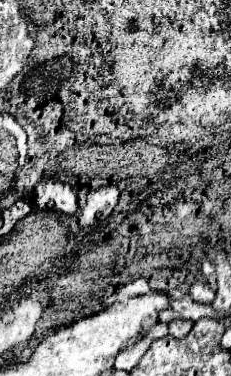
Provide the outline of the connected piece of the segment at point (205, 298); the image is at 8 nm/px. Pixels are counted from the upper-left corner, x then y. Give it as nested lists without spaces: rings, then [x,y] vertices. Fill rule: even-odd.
[[[200,278],[190,287],[188,294],[194,301],[202,304],[211,304],[215,298],[215,291],[209,287],[207,280]]]

